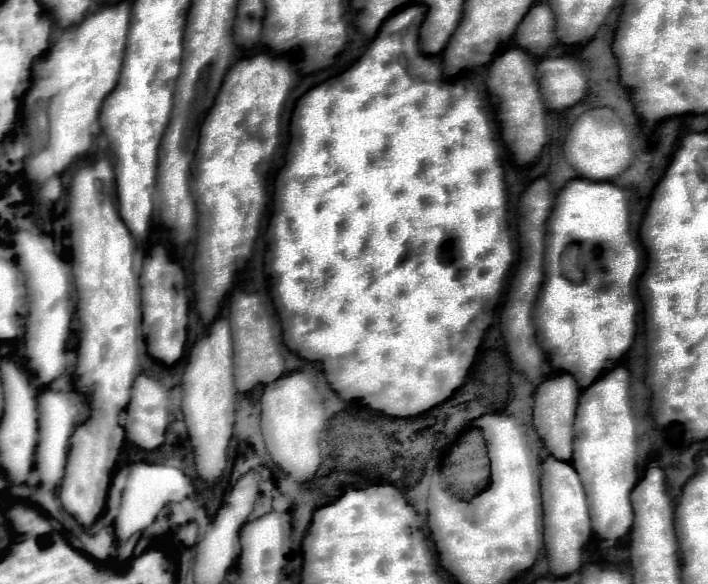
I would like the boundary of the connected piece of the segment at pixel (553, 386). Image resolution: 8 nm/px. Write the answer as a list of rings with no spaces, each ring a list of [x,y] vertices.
[[[550,373],[534,393],[534,427],[538,435],[544,439],[544,445],[550,455],[570,461],[572,459],[572,425],[574,425],[574,413],[576,413],[576,403],[578,403],[578,383],[576,379],[566,373]]]

